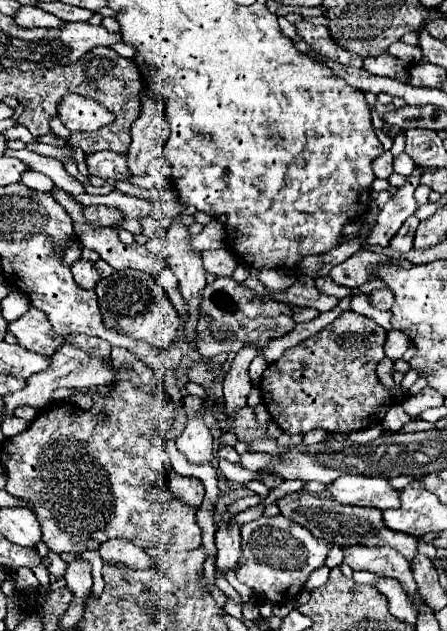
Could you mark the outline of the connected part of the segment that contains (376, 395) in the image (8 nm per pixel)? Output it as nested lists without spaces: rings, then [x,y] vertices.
[[[344,311],[310,339],[286,349],[278,361],[270,363],[260,381],[264,403],[278,427],[290,435],[304,435],[314,427],[346,435],[382,423],[394,403],[394,395],[376,375],[376,365],[386,357],[384,341],[386,331],[378,323]]]

